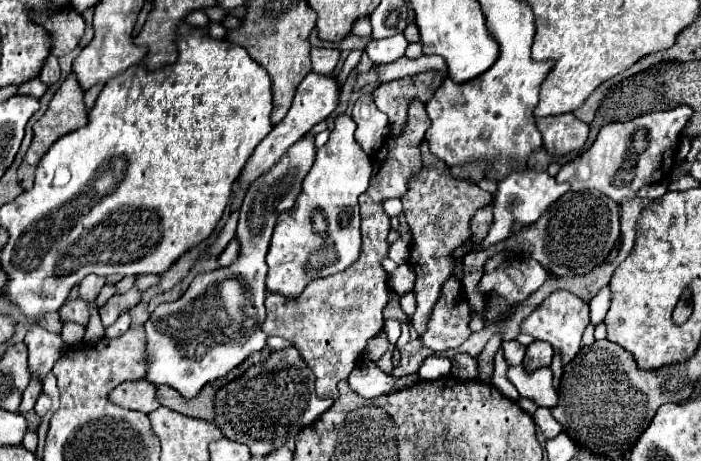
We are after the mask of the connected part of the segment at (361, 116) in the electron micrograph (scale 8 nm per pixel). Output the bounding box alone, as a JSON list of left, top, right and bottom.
[352,93,390,153]

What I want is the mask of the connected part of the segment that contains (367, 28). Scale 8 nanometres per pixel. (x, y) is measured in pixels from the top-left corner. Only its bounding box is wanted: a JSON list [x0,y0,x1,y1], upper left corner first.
[352,17,372,38]

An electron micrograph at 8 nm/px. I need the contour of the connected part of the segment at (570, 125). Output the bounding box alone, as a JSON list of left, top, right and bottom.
[536,113,590,155]

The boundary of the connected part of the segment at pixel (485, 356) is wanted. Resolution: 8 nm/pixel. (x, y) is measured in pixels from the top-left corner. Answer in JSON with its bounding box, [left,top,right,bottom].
[476,337,500,383]

